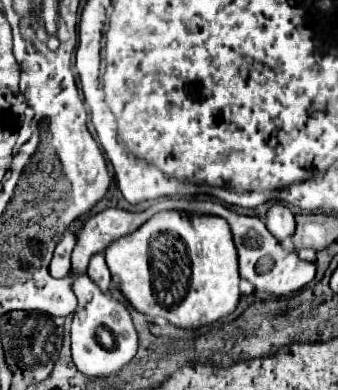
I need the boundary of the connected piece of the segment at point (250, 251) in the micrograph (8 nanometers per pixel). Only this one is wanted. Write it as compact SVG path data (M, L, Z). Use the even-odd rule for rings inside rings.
M165 197L165 199L159 199L155 205L151 205L147 211L139 213L137 227L141 227L149 217L153 217L155 213L165 211L165 209L177 209L177 211L185 211L185 213L211 213L211 215L219 215L219 217L227 219L231 225L233 237L235 237L237 251L239 251L239 273L241 273L241 277L251 281L257 291L273 293L277 297L287 297L287 293L295 293L301 287L305 287L309 281L313 281L313 277L317 273L315 263L301 259L297 255L297 251L293 251L293 249L285 251L283 245L267 231L265 223L259 217L239 215L219 201L197 199L197 197Z

